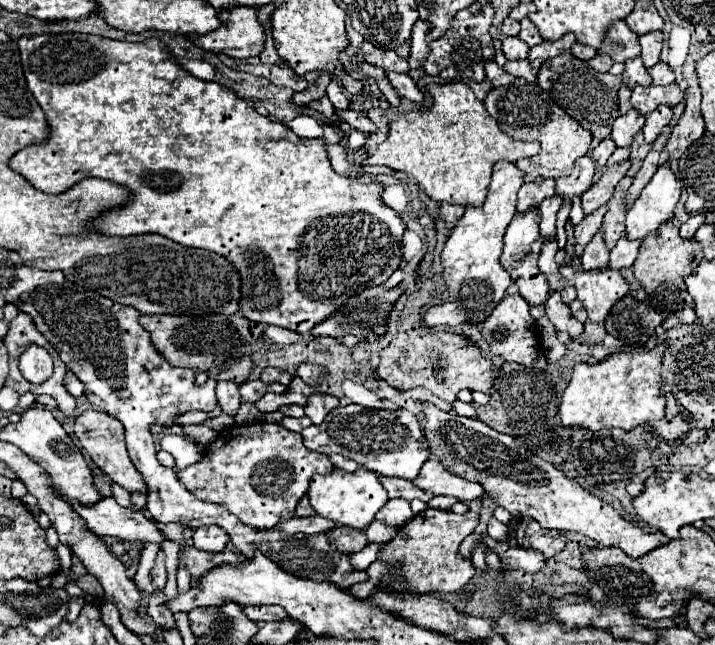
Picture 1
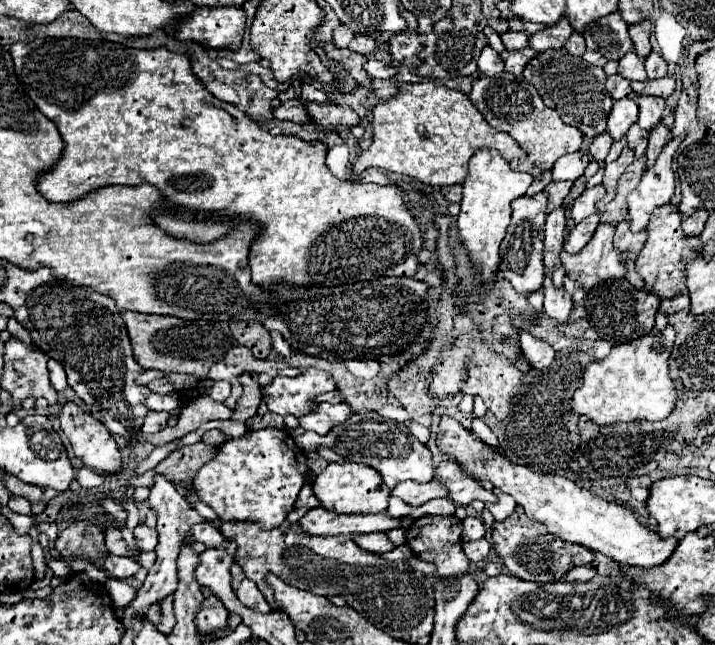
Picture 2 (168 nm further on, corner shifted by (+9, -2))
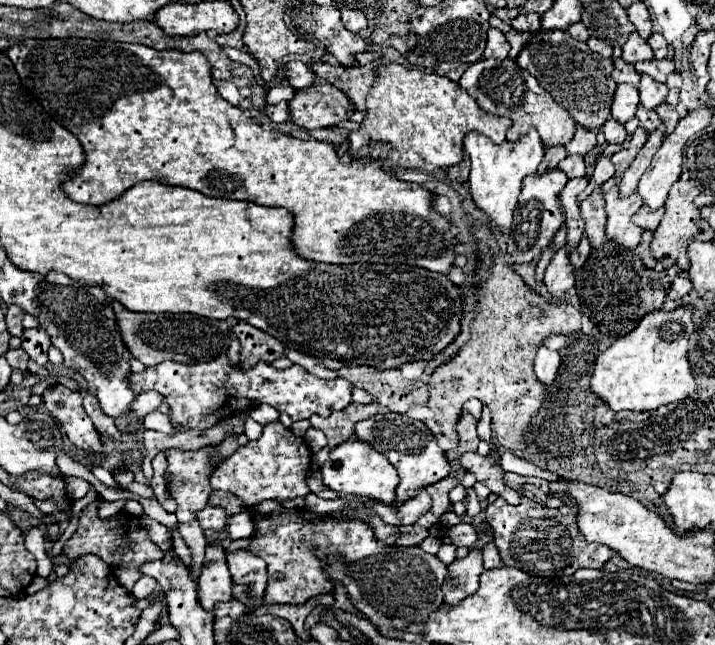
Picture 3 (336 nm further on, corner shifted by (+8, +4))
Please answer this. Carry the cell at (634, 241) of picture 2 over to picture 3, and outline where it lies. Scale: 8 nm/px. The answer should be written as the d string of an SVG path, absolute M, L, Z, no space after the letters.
M642 206L642 208L634 214L634 222L636 222L640 228L644 228L644 230L652 230L652 232L654 232L654 230L658 228L662 216L664 216L664 206L662 206L662 208L656 208L656 210L650 210L648 206Z

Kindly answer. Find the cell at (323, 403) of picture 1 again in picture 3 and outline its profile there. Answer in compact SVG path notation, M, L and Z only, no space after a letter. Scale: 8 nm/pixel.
M350 404L350 408L344 408L342 412L334 412L334 416L328 418L312 416L310 424L326 434L328 448L336 448L340 442L354 436L354 424L378 412L380 412L378 404Z

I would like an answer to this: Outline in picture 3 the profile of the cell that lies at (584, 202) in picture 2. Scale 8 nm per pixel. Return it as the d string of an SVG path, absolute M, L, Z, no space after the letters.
M600 156L598 158L598 162L596 162L596 166L594 166L594 174L592 174L592 178L590 178L590 182L588 182L588 186L586 186L586 190L580 194L580 202L594 190L594 188L598 188L598 186L602 186L610 176L614 174L614 164L612 164L612 160L610 160L610 156Z

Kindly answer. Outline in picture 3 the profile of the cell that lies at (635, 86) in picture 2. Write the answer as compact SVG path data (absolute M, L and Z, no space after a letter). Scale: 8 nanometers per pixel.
M664 58L664 60L648 60L648 62L638 62L634 64L634 68L640 72L640 74L650 74L654 80L662 80L666 82L666 76L670 72L674 72L674 62Z

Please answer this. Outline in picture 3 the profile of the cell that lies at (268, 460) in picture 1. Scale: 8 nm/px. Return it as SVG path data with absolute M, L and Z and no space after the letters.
M280 422L264 426L264 434L256 442L248 442L238 448L228 460L224 460L212 474L210 484L214 490L226 490L244 500L246 506L256 506L262 500L294 500L310 494L306 476L310 470L312 452L310 448L300 448L290 430Z

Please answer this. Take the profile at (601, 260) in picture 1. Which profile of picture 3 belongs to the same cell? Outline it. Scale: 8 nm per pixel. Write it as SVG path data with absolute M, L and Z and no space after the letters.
M596 188L596 190L580 204L580 210L582 210L582 218L584 218L584 222L586 222L584 234L588 236L590 244L592 244L592 246L604 244L604 240L606 240L606 210L604 210L602 190Z

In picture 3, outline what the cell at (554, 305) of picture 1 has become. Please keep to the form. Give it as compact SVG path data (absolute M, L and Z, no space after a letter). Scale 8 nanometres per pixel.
M562 246L554 252L544 272L544 284L554 298L562 298L574 286L574 268L568 260L568 248Z

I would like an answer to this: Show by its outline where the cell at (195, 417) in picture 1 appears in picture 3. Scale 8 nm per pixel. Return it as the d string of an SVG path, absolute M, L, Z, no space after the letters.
M158 410L150 412L150 414L144 418L144 428L148 428L148 430L158 430L158 432L166 432L166 434L174 434L174 432L178 432L178 430L172 428L170 418L168 418L166 414L158 412Z

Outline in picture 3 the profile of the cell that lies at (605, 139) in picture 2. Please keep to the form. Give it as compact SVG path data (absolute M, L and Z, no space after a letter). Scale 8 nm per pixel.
M608 118L604 122L602 130L604 130L604 136L606 136L608 144L622 144L626 140L626 128L624 128L624 124L620 124L614 118Z

